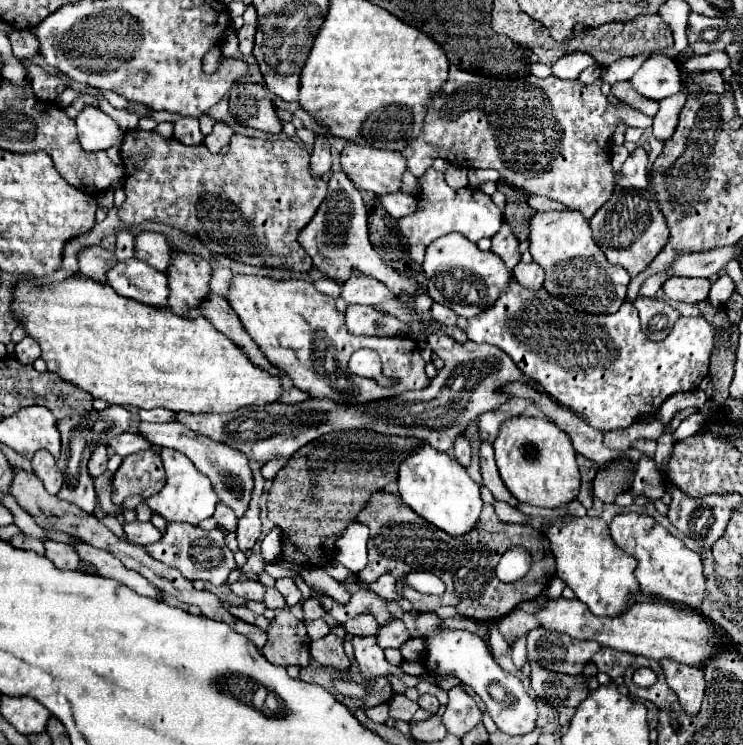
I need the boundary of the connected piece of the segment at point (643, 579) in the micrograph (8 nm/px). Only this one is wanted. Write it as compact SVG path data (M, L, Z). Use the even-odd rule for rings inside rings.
M622 513L616 515L610 523L610 535L616 541L616 545L622 547L628 555L634 555L638 559L638 569L634 571L640 589L646 595L666 595L670 603L680 603L692 609L700 609L706 591L706 577L702 567L702 557L694 551L690 551L680 539L676 539L672 533L668 533L664 527L658 525L658 531L652 531L656 521L648 515L638 513Z

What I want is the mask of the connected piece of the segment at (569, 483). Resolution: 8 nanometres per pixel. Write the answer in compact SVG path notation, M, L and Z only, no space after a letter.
M516 417L512 423L504 423L494 443L496 465L508 491L520 501L536 507L564 507L578 497L580 473L576 465L576 451L552 421L540 417Z

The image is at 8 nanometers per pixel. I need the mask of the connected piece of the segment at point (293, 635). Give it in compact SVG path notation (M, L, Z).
M288 609L276 613L270 621L266 645L260 653L274 665L282 667L305 667L310 662L310 639L304 622L296 618Z

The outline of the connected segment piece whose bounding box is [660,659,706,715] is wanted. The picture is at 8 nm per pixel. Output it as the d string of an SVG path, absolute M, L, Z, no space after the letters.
M660 663L662 671L666 675L666 683L674 689L678 695L678 701L682 709L688 715L696 715L702 705L702 697L706 691L706 681L702 671L692 671L692 667L684 667L680 663Z

